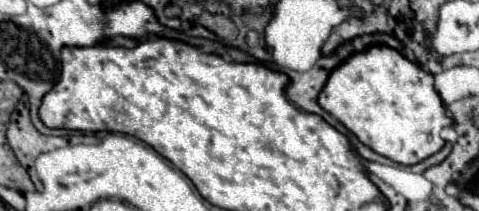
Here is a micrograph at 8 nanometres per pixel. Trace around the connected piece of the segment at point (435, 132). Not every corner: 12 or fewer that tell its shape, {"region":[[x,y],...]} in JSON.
{"region":[[385,44],[335,66],[319,104],[405,166],[453,118],[433,74]]}

